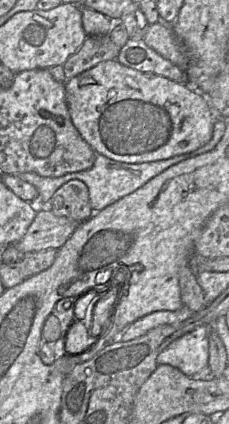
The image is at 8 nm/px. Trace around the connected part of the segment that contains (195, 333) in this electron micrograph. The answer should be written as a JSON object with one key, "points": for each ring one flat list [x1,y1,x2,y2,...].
{"points":[[197,327,174,340,157,356,157,364,173,366,193,379,211,377,208,364,209,327]]}

